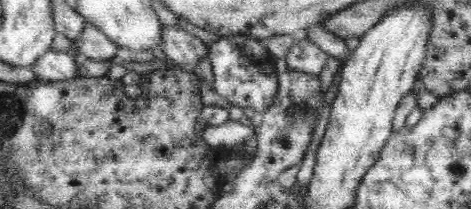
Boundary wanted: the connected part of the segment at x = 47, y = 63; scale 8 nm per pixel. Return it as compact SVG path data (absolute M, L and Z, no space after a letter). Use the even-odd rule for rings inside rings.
M50 49L32 64L32 72L39 80L60 81L81 77L81 66L67 52Z

